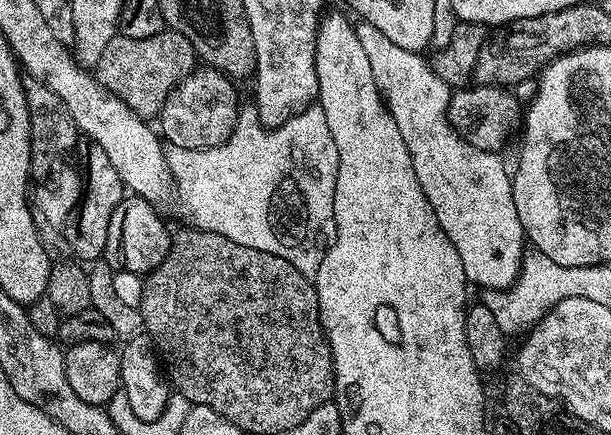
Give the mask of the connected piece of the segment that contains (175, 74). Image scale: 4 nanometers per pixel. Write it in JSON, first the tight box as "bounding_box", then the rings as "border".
{"bounding_box":[96,29,196,121],"border":[[[164,29],[156,37],[124,37],[115,35],[104,49],[96,68],[96,78],[128,109],[132,109],[147,121],[161,116],[164,101],[195,70],[196,56],[194,45],[178,31]]]}

